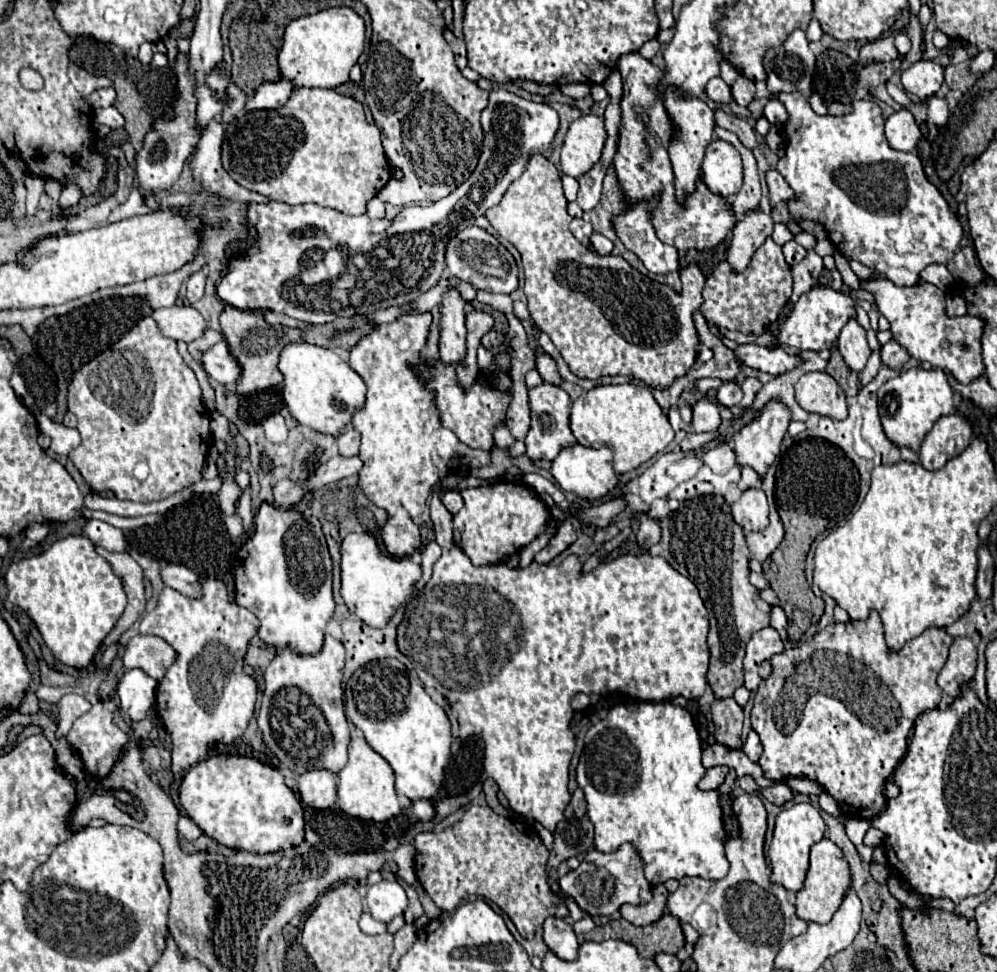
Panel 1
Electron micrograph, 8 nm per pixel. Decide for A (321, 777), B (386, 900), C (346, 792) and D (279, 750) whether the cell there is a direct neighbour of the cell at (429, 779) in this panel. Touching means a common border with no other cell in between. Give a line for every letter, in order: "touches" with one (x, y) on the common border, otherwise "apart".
A: apart
B: apart
C: touches (383, 759)
D: touches (346, 715)

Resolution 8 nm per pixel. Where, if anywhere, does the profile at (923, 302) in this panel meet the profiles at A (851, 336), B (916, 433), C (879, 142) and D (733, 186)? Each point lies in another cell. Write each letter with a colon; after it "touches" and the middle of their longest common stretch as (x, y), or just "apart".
A: apart
B: touches (940, 368)
C: touches (895, 283)
D: apart

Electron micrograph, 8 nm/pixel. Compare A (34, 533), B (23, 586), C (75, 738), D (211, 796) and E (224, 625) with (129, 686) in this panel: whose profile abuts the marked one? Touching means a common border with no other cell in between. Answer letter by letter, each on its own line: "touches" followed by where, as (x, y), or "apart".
A: apart
B: apart
C: touches (138, 720)
D: apart
E: touches (155, 694)

